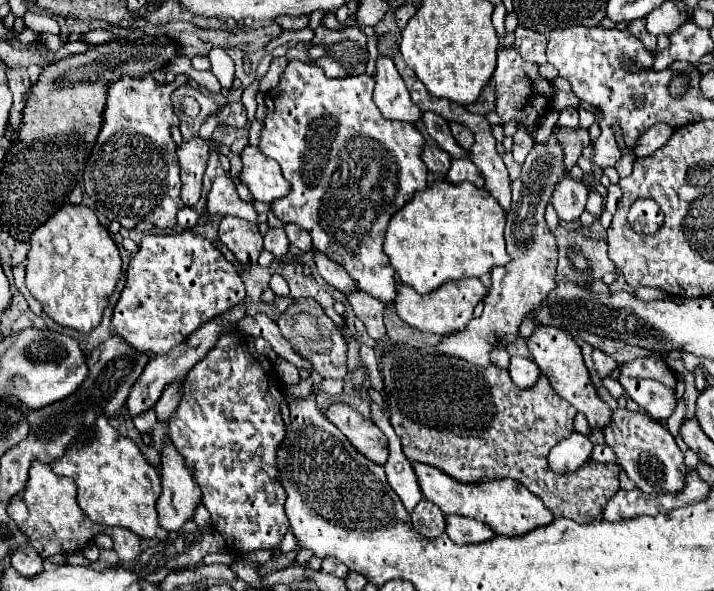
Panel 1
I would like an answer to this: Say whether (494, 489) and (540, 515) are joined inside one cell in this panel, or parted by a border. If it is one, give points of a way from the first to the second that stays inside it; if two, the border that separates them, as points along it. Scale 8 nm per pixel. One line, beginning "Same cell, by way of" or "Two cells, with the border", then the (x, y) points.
Same cell, by way of (538, 508)

